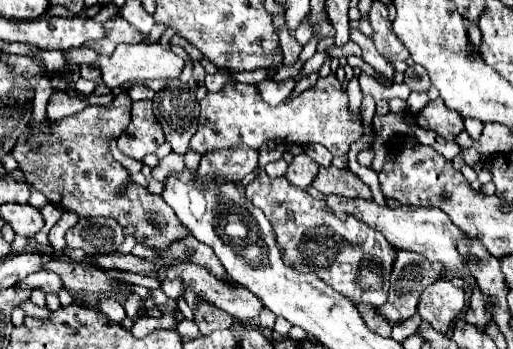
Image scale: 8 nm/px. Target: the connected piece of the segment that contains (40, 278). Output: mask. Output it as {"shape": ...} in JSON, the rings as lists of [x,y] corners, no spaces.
{"shape":[[[41,270],[41,272],[29,276],[29,280],[21,280],[21,284],[17,284],[17,288],[21,288],[21,290],[37,290],[37,288],[41,288],[43,292],[59,292],[63,288],[63,282],[55,272]]]}

